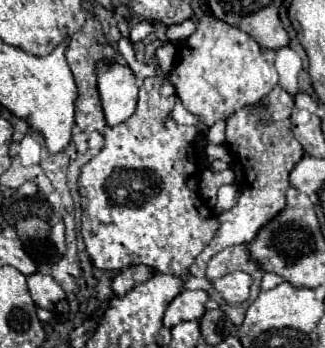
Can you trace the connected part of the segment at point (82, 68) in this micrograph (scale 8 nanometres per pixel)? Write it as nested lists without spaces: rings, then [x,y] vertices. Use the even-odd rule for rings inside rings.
[[[87,19],[83,29],[77,31],[75,35],[69,37],[69,47],[65,51],[69,69],[73,73],[75,85],[77,85],[77,99],[75,99],[75,125],[79,129],[87,129],[87,131],[101,131],[101,127],[107,127],[105,117],[103,117],[103,109],[101,109],[101,97],[99,97],[99,89],[97,89],[97,73],[95,73],[95,65],[99,61],[105,61],[105,57],[117,57],[115,47],[105,39],[101,25],[97,19]]]

